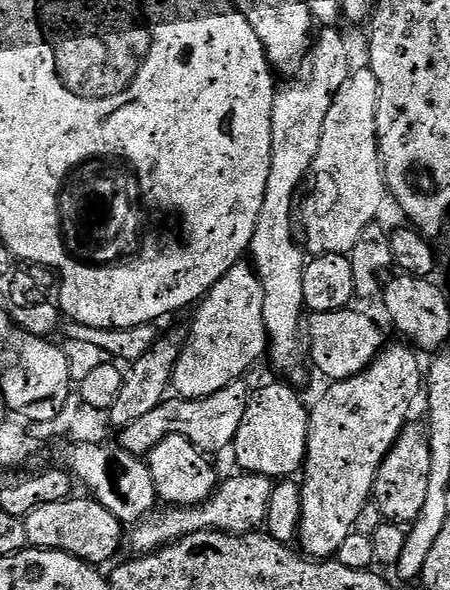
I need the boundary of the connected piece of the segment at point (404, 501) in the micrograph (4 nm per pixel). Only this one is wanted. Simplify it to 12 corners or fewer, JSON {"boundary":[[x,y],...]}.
{"boundary":[[405,426],[380,463],[372,499],[411,525],[430,482],[423,426]]}

